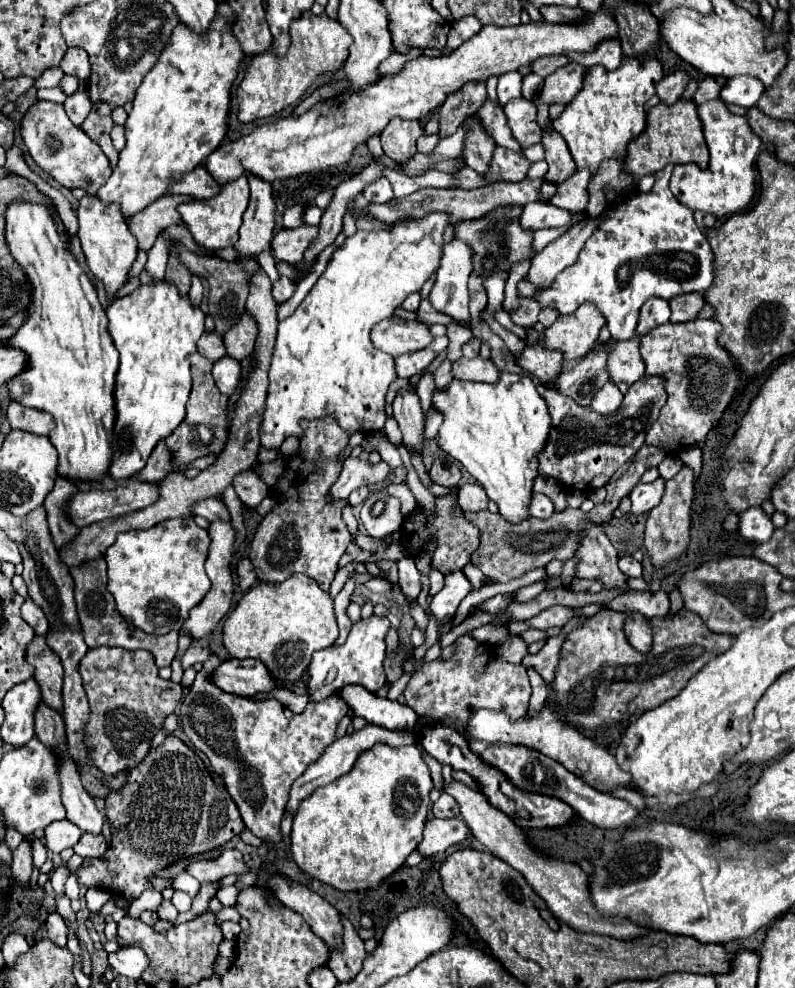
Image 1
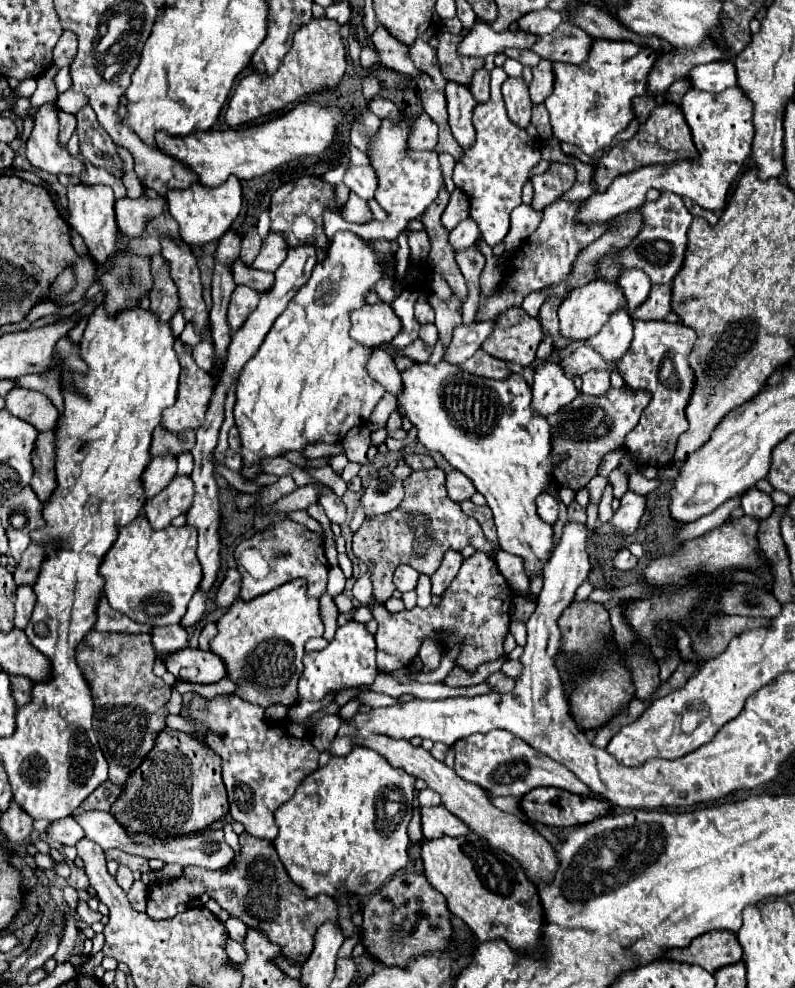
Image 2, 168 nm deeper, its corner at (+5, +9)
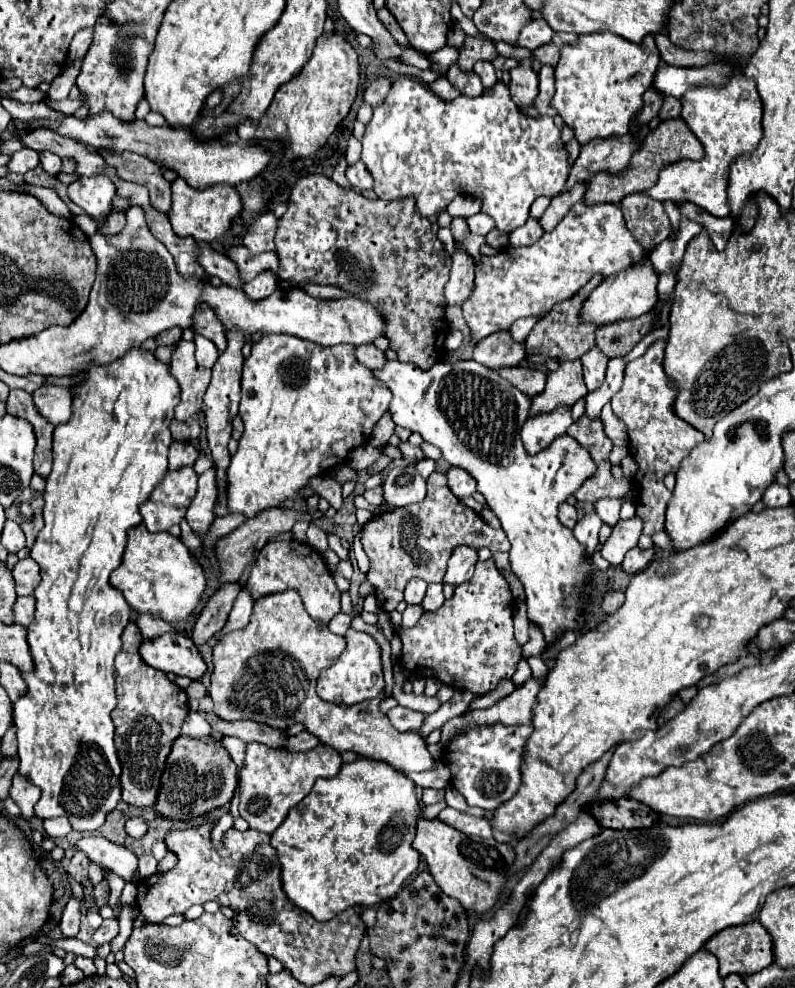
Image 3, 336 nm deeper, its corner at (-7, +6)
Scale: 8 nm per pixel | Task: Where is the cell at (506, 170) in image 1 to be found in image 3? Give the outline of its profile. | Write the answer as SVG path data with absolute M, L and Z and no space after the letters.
M401 77L397 81L393 81L393 87L387 95L387 101L381 105L381 107L375 107L373 109L373 119L371 123L367 125L365 129L365 135L363 135L363 153L361 153L361 161L367 165L367 169L371 169L371 175L375 179L375 185L379 185L381 191L385 191L385 197L413 197L417 201L415 209L419 215L423 215L425 219L431 217L431 215L439 215L453 199L455 195L459 193L469 193L477 199L481 199L481 211L487 213L493 221L495 221L495 229L499 229L501 233L511 233L515 231L517 227L521 227L527 219L529 219L529 207L531 203L541 197L541 195L547 195L547 197L555 197L563 191L565 183L567 183L567 175L569 175L569 163L567 163L567 149L565 149L565 143L561 141L561 131L555 127L553 119L551 117L539 117L539 119L533 119L529 115L523 115L523 111L513 103L511 99L511 93L509 93L509 87L503 83L503 81L497 81L495 87L491 87L489 91L485 91L483 95L471 99L471 97L465 97L465 95L459 95L457 99L453 101L443 101L439 99L435 93L429 91L427 85L415 81L415 79L407 79L407 77Z

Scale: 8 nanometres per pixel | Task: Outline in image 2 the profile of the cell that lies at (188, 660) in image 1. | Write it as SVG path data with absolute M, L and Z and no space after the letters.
M175 624L175 626L153 626L151 628L151 642L157 654L167 654L171 650L179 650L187 646L187 632Z

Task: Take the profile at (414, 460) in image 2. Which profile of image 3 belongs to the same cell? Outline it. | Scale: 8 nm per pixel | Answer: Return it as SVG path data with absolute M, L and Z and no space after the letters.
M407 441L407 443L401 443L401 445L399 445L399 449L403 451L403 457L405 457L411 465L415 465L415 463L417 463L417 461L421 461L421 459L425 459L423 451L421 451L419 447L411 445L409 441Z

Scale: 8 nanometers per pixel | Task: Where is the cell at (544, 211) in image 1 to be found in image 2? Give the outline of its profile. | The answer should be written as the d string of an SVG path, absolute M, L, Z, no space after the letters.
M521 204L519 208L515 208L511 212L511 228L503 240L505 250L507 252L515 250L519 246L519 240L525 240L531 232L537 230L539 222L541 222L541 212L533 210L531 206Z

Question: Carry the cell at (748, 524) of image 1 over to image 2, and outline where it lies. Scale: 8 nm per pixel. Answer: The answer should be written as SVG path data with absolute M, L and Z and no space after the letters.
M751 488L751 490L745 492L743 498L741 498L741 508L743 508L743 512L745 512L747 516L759 518L759 520L767 518L767 516L773 512L773 506L775 506L775 504L773 504L771 496L769 496L767 492L757 490L757 488Z

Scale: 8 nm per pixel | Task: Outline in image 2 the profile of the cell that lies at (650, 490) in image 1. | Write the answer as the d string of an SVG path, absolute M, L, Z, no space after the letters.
M625 492L625 496L621 498L621 508L609 520L611 532L623 538L635 534L643 510L645 510L645 496L639 496L635 492Z

